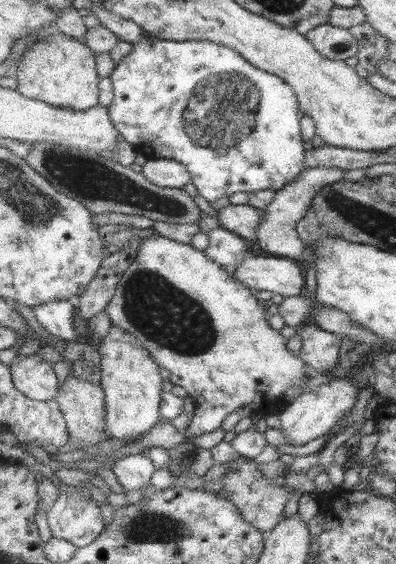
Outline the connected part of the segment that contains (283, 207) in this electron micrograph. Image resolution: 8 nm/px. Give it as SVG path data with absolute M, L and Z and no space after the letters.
M311 167L305 169L295 180L289 182L281 190L273 194L272 203L263 210L264 219L258 226L257 244L266 253L273 257L287 258L310 263L313 260L313 253L309 251L309 247L303 243L297 227L303 217L309 216L311 213L314 197L318 192L327 185L335 184L343 181L347 174L347 169L341 167Z

